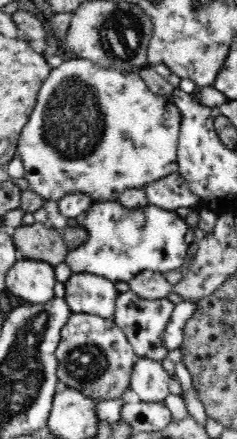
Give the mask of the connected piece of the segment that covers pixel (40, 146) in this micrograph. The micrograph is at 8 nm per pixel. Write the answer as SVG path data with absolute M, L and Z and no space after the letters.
M72 56L44 80L34 112L22 128L16 156L24 165L29 189L46 200L58 202L64 194L87 194L93 202L114 202L128 188L144 188L172 173L178 173L177 144L180 109L166 96L148 89L138 71L123 73L91 60Z

